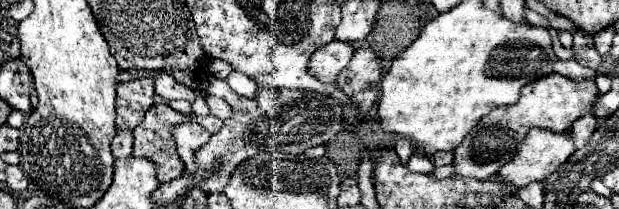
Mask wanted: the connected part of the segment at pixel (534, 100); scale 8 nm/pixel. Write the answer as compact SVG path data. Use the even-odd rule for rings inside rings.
M554 73L554 75L546 75L528 83L520 91L518 103L490 111L488 115L484 115L484 119L480 119L480 123L472 129L472 133L464 137L460 147L454 151L452 165L456 167L456 177L472 177L472 179L496 177L500 165L512 159L512 151L516 149L518 143L522 143L522 139L532 127L566 131L572 127L576 119L584 117L590 111L598 95L600 91L594 79L574 81Z

